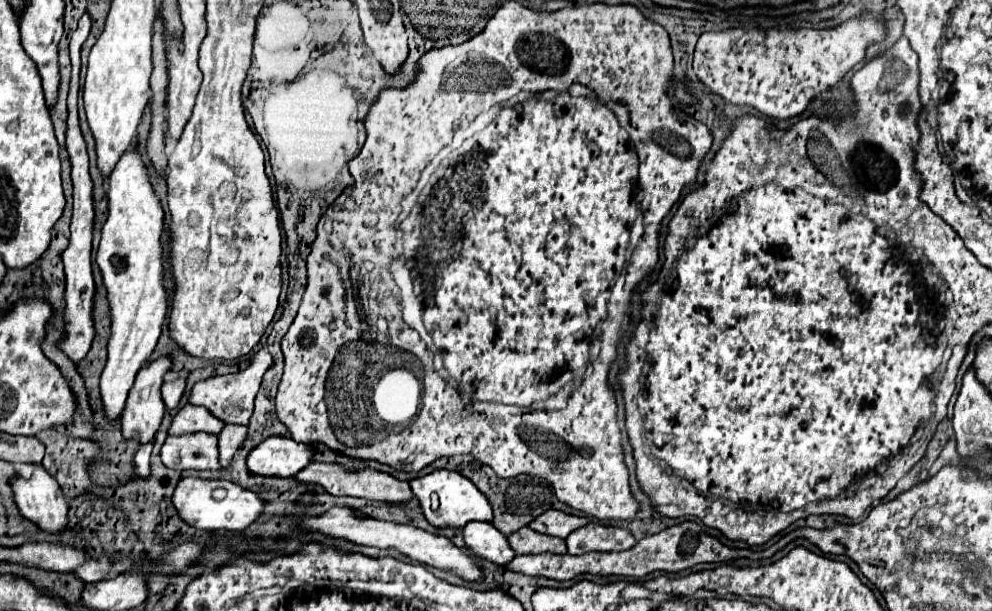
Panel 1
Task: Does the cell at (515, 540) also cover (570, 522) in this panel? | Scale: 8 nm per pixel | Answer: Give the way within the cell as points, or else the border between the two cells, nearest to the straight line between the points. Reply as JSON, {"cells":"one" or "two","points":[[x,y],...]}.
{"cells":"two","points":[[528,526],[537,533],[553,537],[560,537],[561,539],[566,540]]}

